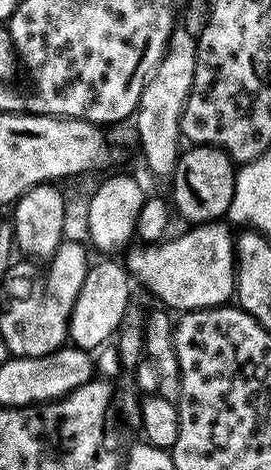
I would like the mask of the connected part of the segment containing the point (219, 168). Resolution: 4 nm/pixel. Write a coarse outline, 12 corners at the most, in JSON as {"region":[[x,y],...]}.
{"region":[[193,144],[171,175],[185,224],[231,208],[237,170],[220,146]]}

